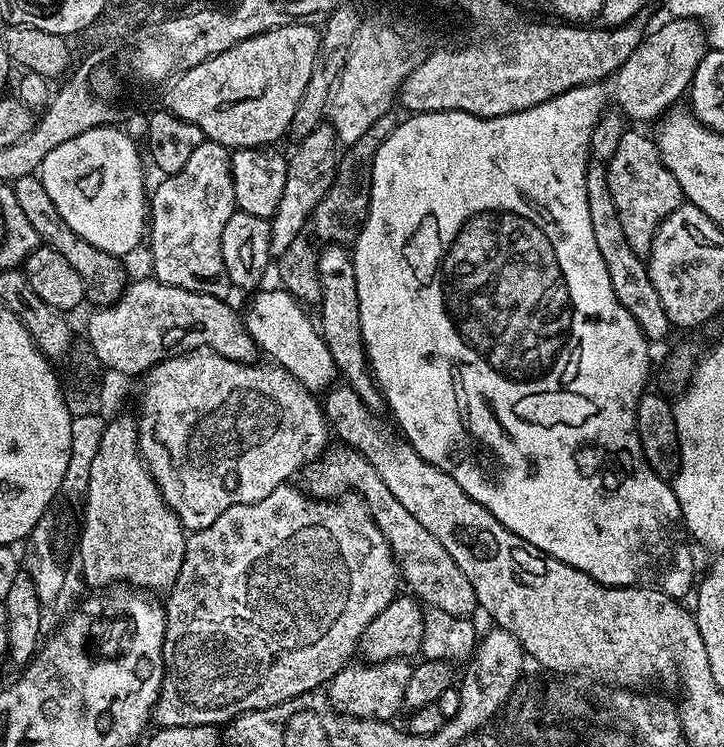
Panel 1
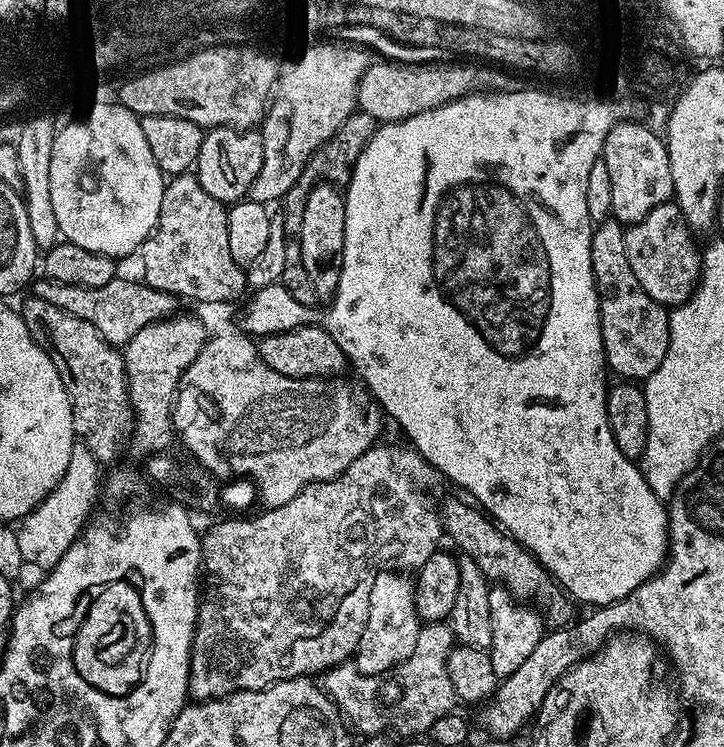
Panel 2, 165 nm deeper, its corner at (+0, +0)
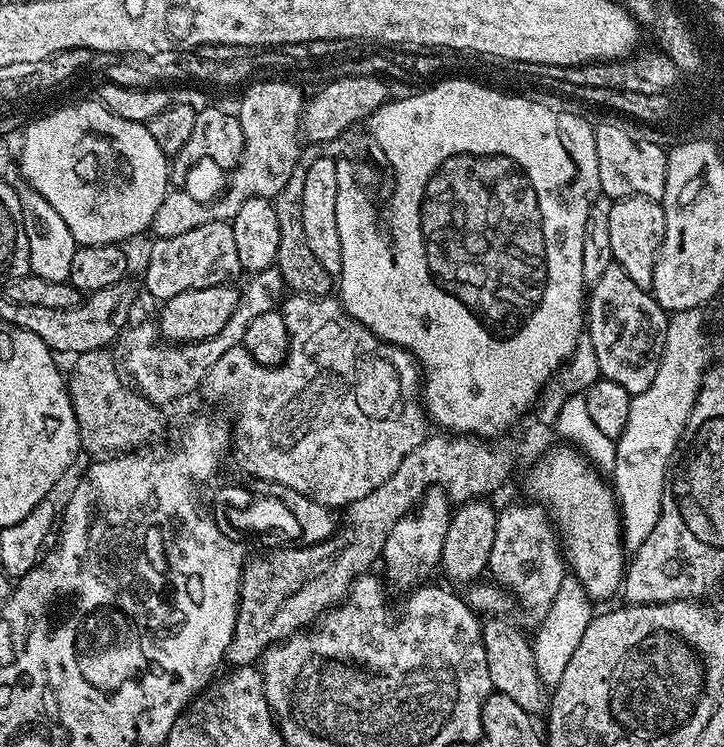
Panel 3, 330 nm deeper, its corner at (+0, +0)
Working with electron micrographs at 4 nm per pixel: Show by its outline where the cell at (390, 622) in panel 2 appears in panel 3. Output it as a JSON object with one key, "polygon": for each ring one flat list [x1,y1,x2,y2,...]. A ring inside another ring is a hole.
{"polygon":[[429,488,420,500,418,507,401,518,394,530,386,538,382,553,382,565,388,571,388,580,397,584,403,590,419,585,420,580,431,568,435,569,440,563,442,542,446,538,448,523,454,508,448,498,448,493,442,488]]}

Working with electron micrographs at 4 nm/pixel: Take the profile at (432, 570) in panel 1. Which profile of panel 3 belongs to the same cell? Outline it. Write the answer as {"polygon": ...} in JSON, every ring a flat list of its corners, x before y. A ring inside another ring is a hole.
{"polygon":[[500,616,485,619,482,624,482,642,486,646,486,666,490,670,490,682,493,689,514,698,522,710,539,717,550,703,546,685,538,674,538,666,534,666,534,654,529,637,524,637,514,625]]}

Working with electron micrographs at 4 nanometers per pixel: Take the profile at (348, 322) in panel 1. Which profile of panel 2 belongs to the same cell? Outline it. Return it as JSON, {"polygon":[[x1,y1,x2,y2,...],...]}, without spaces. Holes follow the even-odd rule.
{"polygon":[[316,182,307,189,302,201,304,209,300,212,300,253,302,254,302,266,306,266,306,274,310,282,314,282,314,290,317,297,331,298,336,295,338,278,342,274,342,254,344,253,344,243,346,242,346,206,344,205,344,192,335,183]]}

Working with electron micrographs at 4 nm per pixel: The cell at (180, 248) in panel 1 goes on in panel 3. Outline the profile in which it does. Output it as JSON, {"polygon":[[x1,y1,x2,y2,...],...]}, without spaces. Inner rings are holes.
{"polygon":[[215,220,214,222,206,222,206,226,194,226,192,230,186,230,184,234,178,234,172,238,166,238,165,240,156,238,151,241,152,249,148,252,148,269,144,272,144,284,142,280,142,288,149,292,150,295,156,299,156,302,163,302,174,298,174,294,182,294,186,290,202,290,206,286,218,286,219,284,226,284,235,281,236,275,241,275,242,269,238,262,238,249,234,243,234,230,232,229,231,223,226,220]]}

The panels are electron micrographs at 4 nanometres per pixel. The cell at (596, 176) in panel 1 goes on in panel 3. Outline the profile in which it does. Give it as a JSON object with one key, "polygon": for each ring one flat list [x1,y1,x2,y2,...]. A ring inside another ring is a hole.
{"polygon":[[619,266,606,270,586,296,586,331,594,342,601,377,618,382,632,397,650,390,650,382,662,366,668,318,651,291,637,286,626,270]]}

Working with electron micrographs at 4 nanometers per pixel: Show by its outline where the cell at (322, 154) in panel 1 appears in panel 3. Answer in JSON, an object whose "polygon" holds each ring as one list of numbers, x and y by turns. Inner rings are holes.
{"polygon":[[276,267,251,273,247,279,248,281,240,288,238,306,234,306,234,314,230,314,230,322,226,322,226,326,222,326,222,330,218,330,214,338,206,338,189,344,174,344,165,340,160,334,159,327,148,320,142,321,141,324,133,323,123,333,122,372,140,395,151,400,153,404,169,406,168,404,174,403,175,400,190,395,195,388,197,391,210,374,214,362,218,362,218,358,222,358,226,350,243,345,244,335,250,322,254,322,254,318,262,314,275,312,281,307,286,296,286,285]]}

